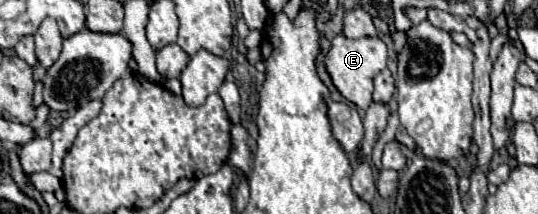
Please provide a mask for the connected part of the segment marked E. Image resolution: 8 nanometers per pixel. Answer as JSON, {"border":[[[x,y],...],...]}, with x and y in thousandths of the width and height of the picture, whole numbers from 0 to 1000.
{"border":[[[628,159],[617,187],[617,224],[606,252],[606,327],[617,355],[621,402],[636,430],[636,449],[651,477],[658,477],[665,505],[684,505],[691,477],[691,430],[695,430],[695,346],[703,346],[706,327],[717,318],[717,280],[721,280],[721,224],[706,178],[665,178],[665,187],[651,187],[636,159]]]}

